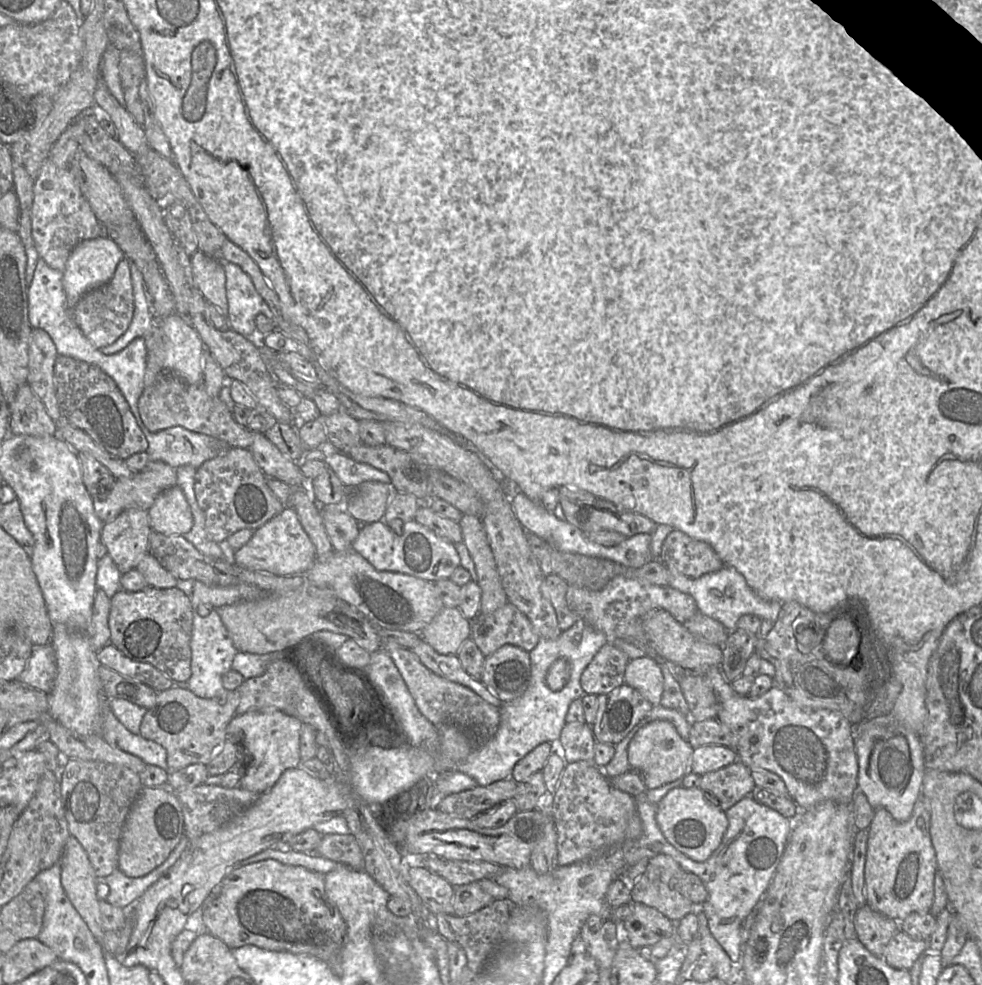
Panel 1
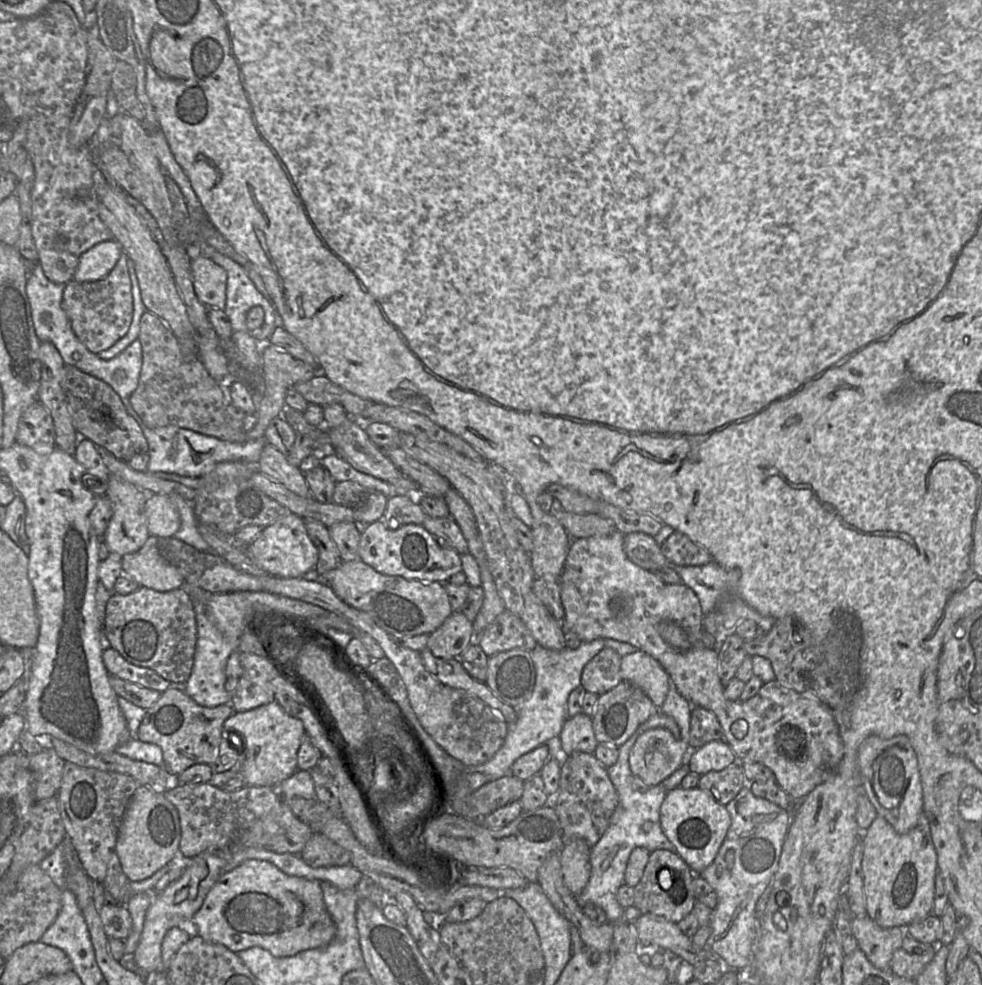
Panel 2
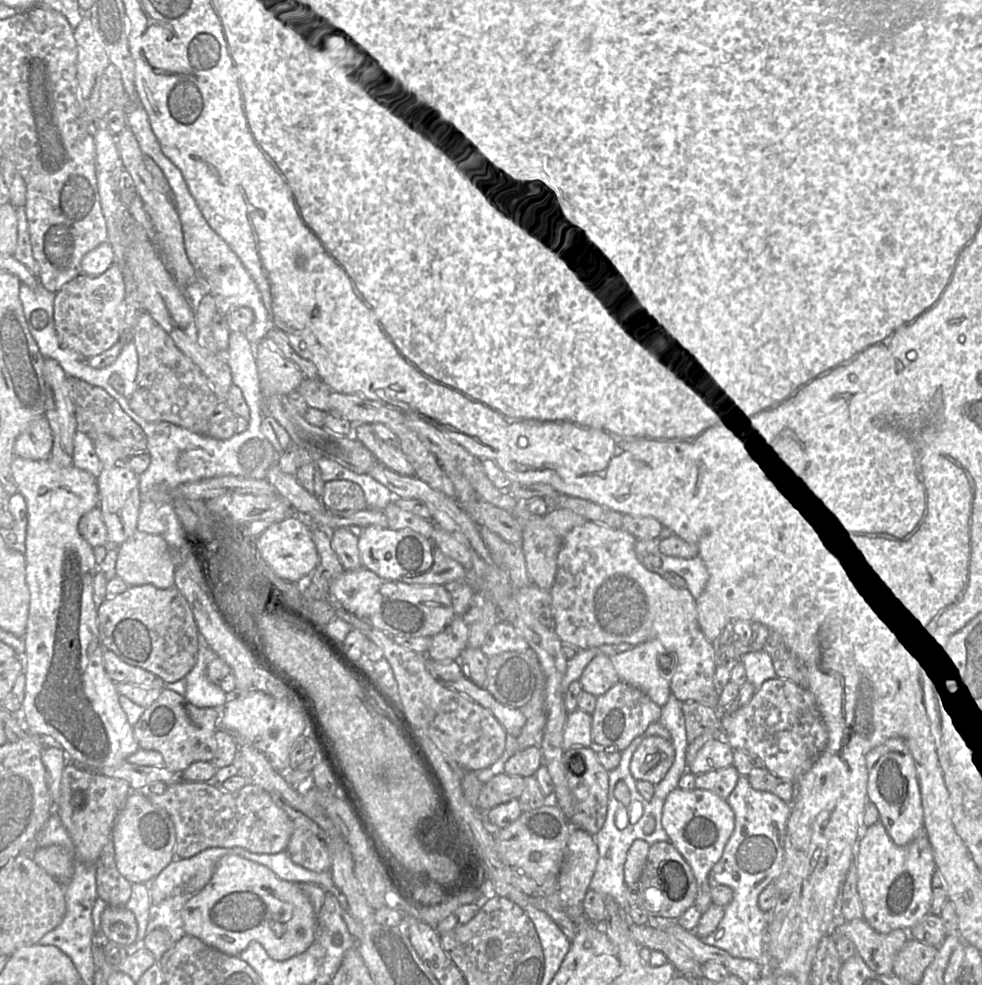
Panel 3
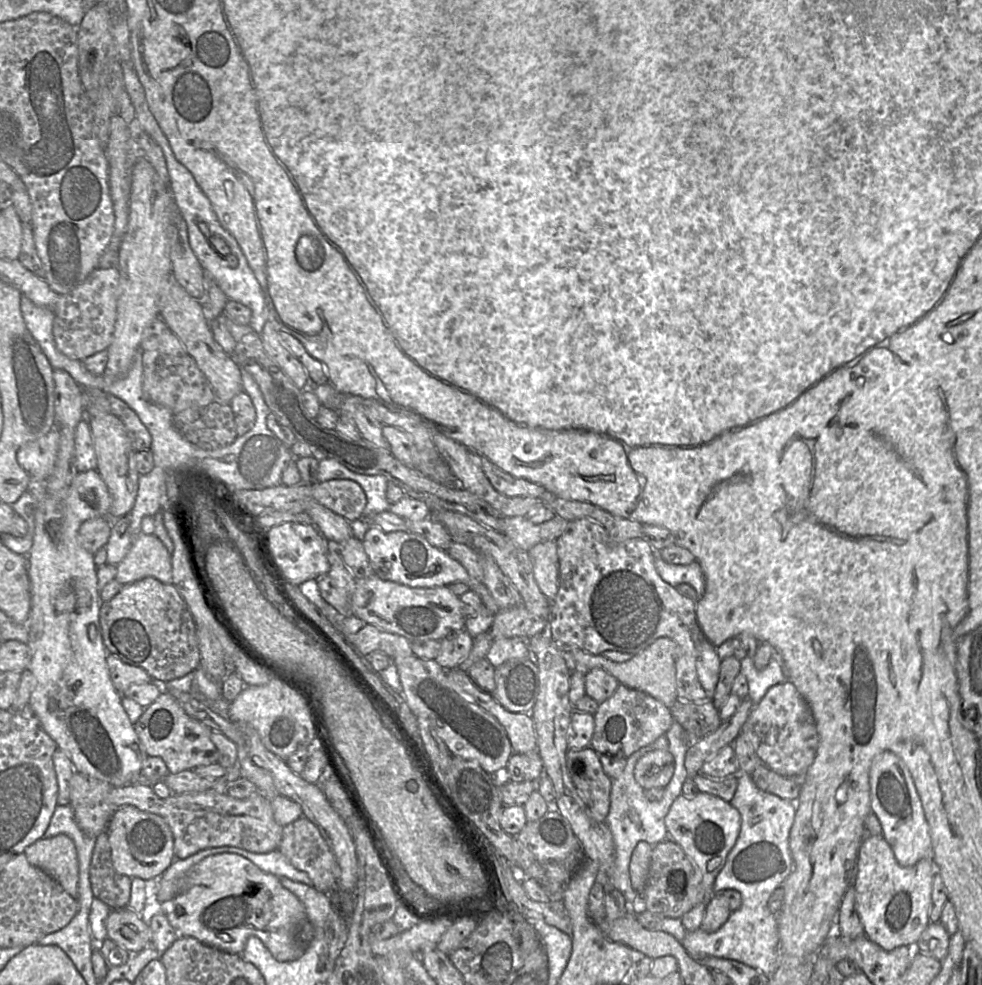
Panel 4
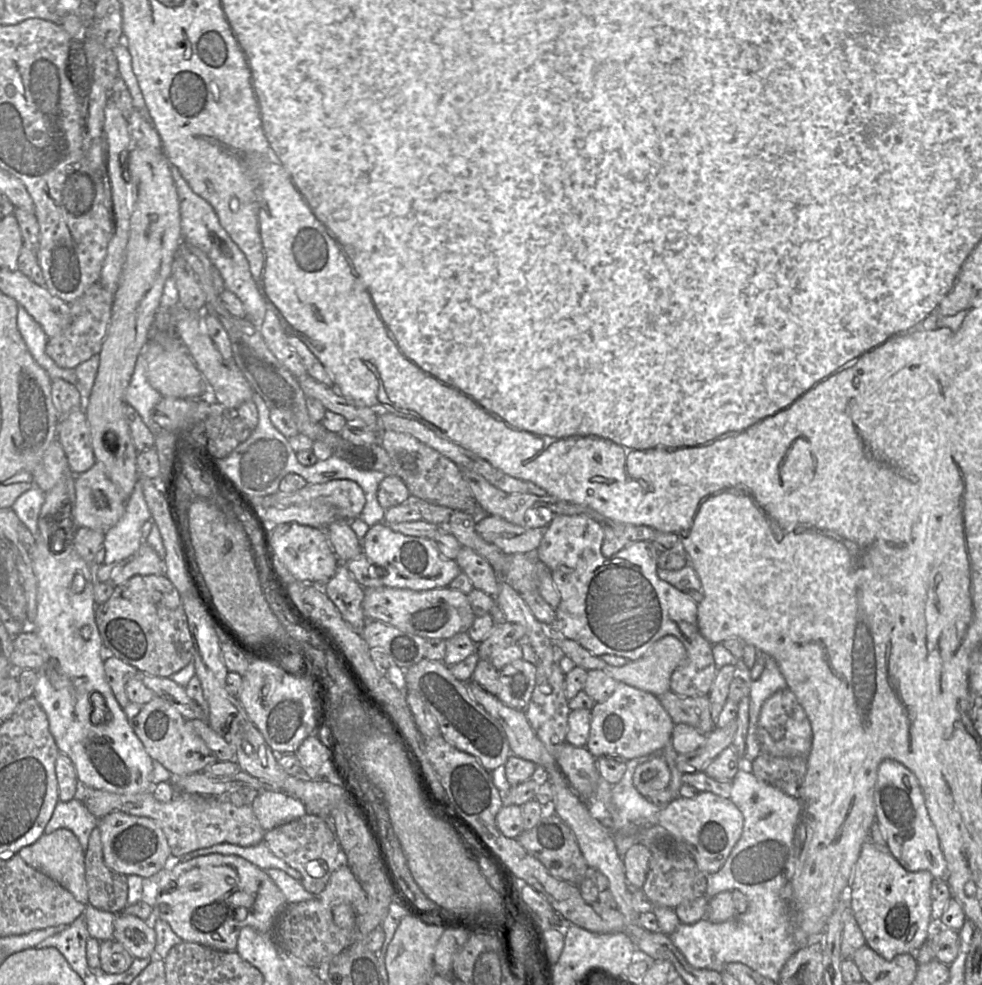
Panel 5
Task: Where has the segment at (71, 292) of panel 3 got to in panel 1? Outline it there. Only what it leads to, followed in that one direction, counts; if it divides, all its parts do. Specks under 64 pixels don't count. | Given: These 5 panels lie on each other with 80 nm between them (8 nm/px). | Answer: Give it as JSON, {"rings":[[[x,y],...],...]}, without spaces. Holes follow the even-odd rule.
{"rings":[[[125,257],[117,265],[113,277],[105,284],[85,293],[71,311],[74,323],[97,349],[109,346],[128,329],[134,313],[134,297],[130,261]]]}

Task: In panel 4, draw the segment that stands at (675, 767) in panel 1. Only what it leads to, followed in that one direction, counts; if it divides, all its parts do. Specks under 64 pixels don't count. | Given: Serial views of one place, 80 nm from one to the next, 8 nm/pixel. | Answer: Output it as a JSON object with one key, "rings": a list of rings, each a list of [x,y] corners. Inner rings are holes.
{"rings":[[[653,750],[636,763],[634,777],[644,789],[665,788],[674,771],[674,758],[668,750]]]}

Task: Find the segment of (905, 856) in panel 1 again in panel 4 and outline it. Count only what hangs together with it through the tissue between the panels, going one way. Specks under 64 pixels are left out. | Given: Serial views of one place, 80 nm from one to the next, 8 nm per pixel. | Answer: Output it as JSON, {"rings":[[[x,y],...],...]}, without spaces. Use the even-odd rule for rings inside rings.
{"rings":[[[866,835],[859,847],[854,878],[856,910],[863,925],[864,934],[887,951],[899,946],[914,946],[914,951],[917,951],[915,945],[930,923],[929,911],[935,873],[933,859],[924,858],[913,866],[902,866],[897,862],[883,835]]]}

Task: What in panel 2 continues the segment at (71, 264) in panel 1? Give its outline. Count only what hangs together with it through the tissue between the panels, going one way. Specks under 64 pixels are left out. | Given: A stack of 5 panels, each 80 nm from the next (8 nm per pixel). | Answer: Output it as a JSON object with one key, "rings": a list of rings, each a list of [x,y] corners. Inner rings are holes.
{"rings":[[[113,239],[96,244],[80,256],[73,280],[93,282],[104,278],[122,255],[123,250]]]}

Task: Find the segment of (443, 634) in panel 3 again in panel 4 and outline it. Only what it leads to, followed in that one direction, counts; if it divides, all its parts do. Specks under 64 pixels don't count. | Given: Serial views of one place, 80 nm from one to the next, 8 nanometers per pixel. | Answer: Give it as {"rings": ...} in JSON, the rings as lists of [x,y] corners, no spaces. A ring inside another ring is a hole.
{"rings":[[[467,630],[454,631],[440,640],[441,646],[435,661],[444,669],[457,668],[468,656],[473,638]]]}

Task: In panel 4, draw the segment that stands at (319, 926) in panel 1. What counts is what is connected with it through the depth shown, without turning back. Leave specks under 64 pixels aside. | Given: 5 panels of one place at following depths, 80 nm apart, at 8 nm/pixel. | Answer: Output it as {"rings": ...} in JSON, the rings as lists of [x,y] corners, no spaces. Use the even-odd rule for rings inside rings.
{"rings":[[[219,853],[205,857],[200,862],[192,866],[186,874],[186,879],[187,888],[171,901],[161,904],[162,914],[163,911],[166,913],[166,918],[181,937],[192,937],[221,951],[232,954],[240,954],[245,947],[247,939],[251,936],[256,936],[262,941],[272,956],[278,961],[295,960],[304,952],[303,942],[299,940],[299,931],[307,918],[305,908],[301,901],[281,884],[277,876],[262,871],[255,864],[241,855],[233,853]]]}

